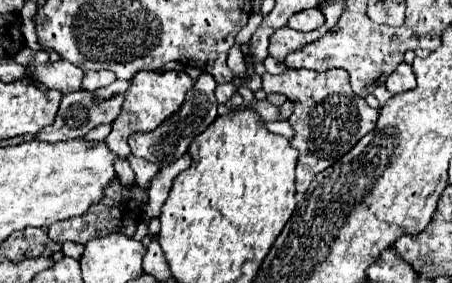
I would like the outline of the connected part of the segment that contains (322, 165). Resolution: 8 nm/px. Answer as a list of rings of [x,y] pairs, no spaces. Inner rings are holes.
[[[288,69],[282,75],[264,73],[262,83],[266,93],[284,93],[290,101],[294,101],[294,113],[288,121],[296,131],[296,137],[290,143],[300,151],[296,167],[296,191],[300,193],[308,189],[318,173],[334,165],[338,157],[346,155],[366,133],[376,127],[378,111],[352,93],[350,77],[344,69],[328,69],[324,73],[306,69]]]

